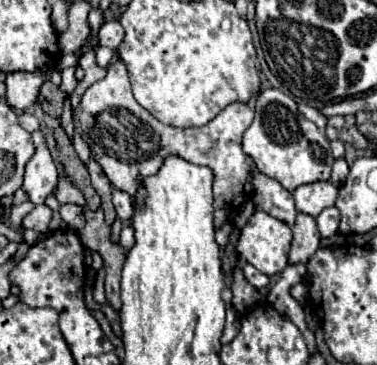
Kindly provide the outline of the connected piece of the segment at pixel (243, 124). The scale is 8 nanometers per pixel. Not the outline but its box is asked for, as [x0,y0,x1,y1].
[78,59,254,227]

